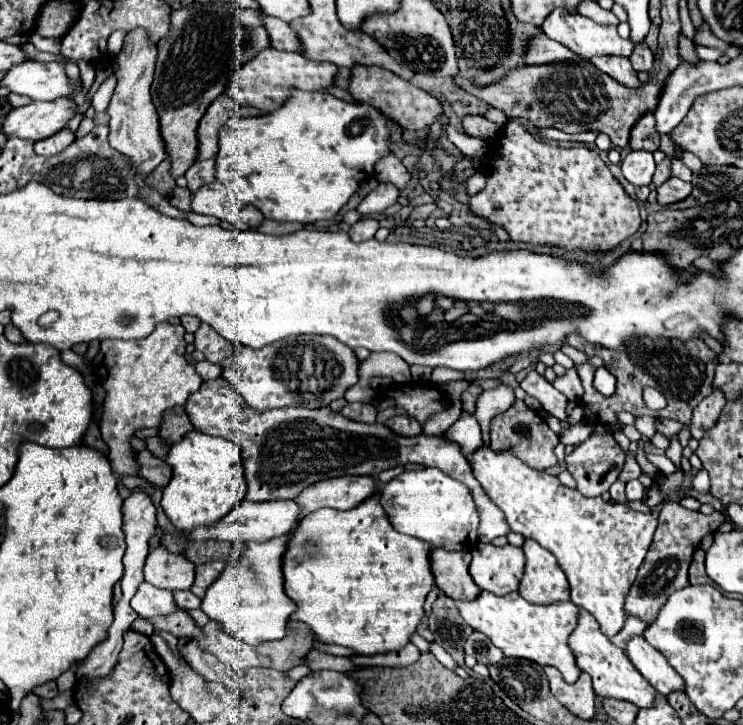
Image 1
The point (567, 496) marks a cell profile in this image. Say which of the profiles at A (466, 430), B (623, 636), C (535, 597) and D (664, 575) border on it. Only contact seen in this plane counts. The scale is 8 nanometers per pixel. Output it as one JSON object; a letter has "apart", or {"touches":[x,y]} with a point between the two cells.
{"A":{"touches":[474,451]},"B":{"touches":[621,628]},"C":{"touches":[557,563]},"D":{"touches":[638,567]}}

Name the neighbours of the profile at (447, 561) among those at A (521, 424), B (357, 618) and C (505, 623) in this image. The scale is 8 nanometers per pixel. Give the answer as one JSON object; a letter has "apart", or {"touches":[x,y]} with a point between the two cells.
{"A":"apart","B":{"touches":[431,568]},"C":{"touches":[469,600]}}

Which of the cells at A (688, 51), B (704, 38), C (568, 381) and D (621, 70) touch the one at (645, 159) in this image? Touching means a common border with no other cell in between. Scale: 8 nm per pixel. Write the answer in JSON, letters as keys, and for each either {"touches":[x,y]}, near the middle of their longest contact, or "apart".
{"A":"apart","B":"apart","C":"apart","D":"apart"}

